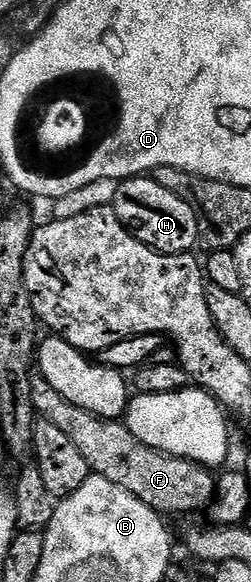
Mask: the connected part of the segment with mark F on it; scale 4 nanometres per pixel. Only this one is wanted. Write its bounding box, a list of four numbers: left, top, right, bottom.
[31,372,217,516]

